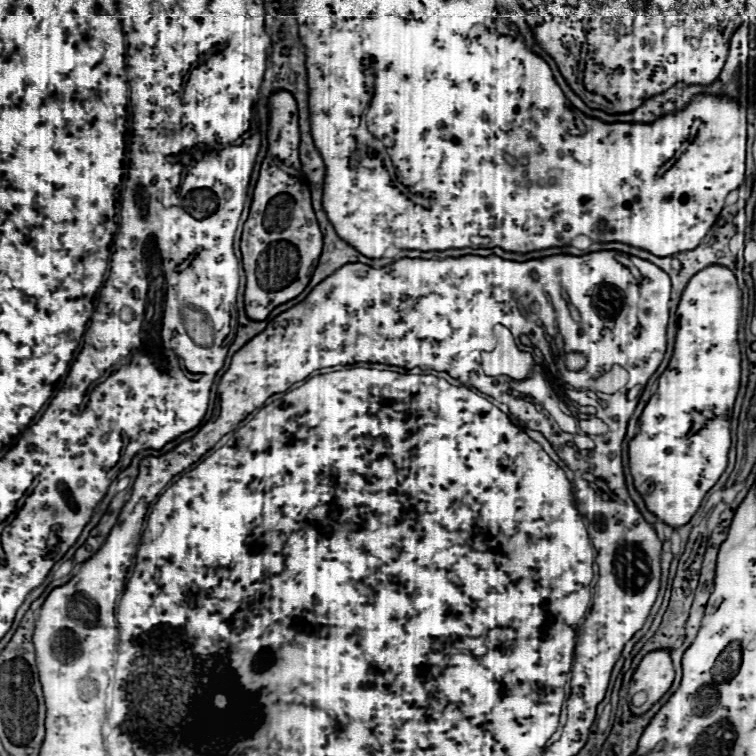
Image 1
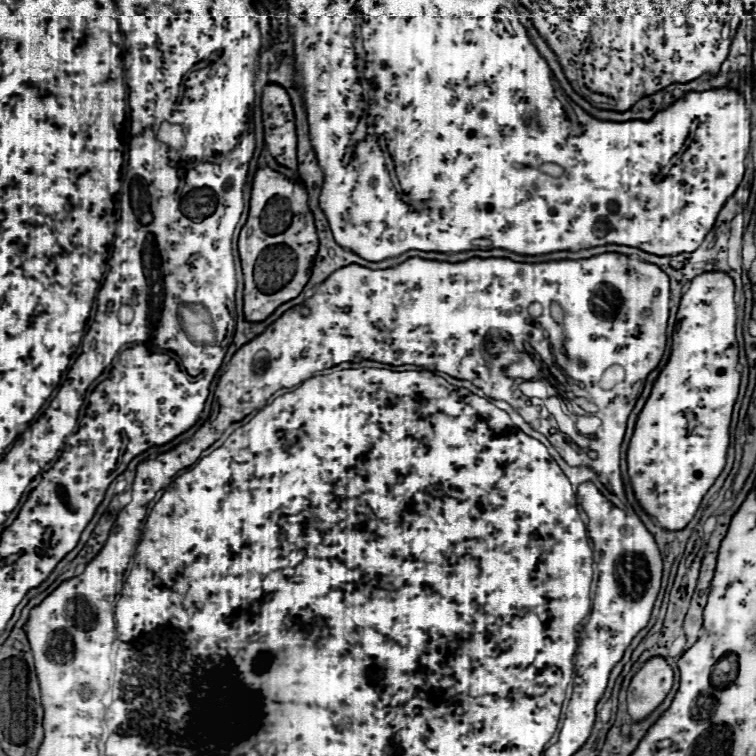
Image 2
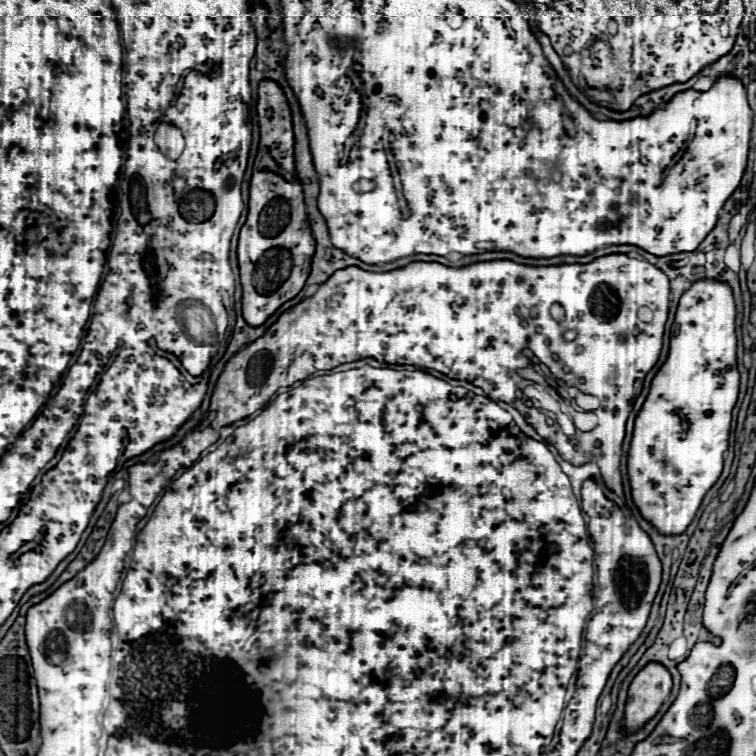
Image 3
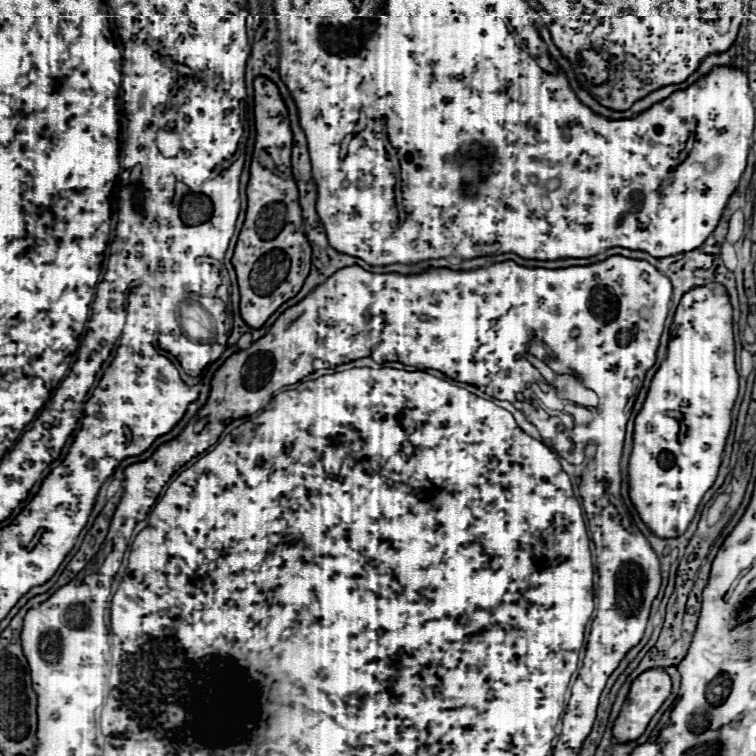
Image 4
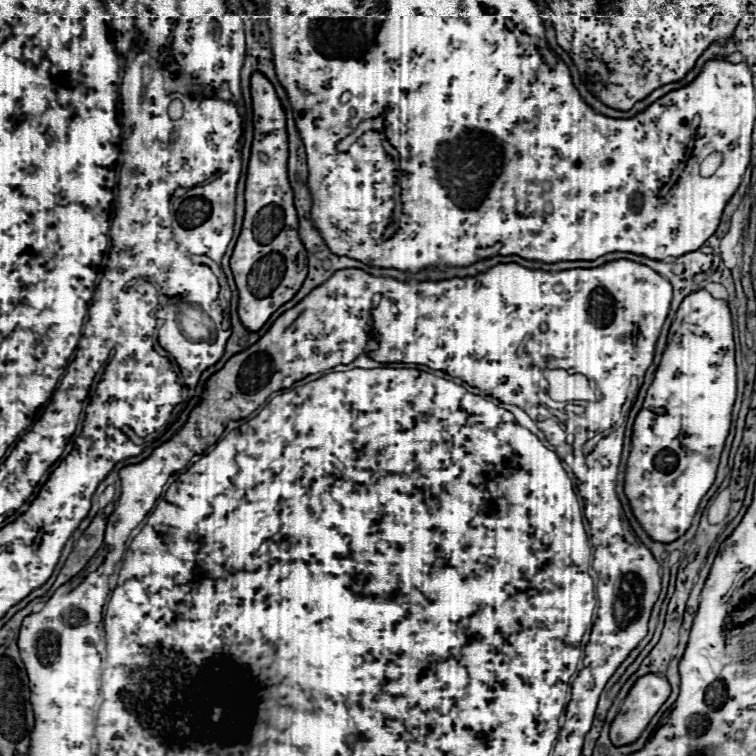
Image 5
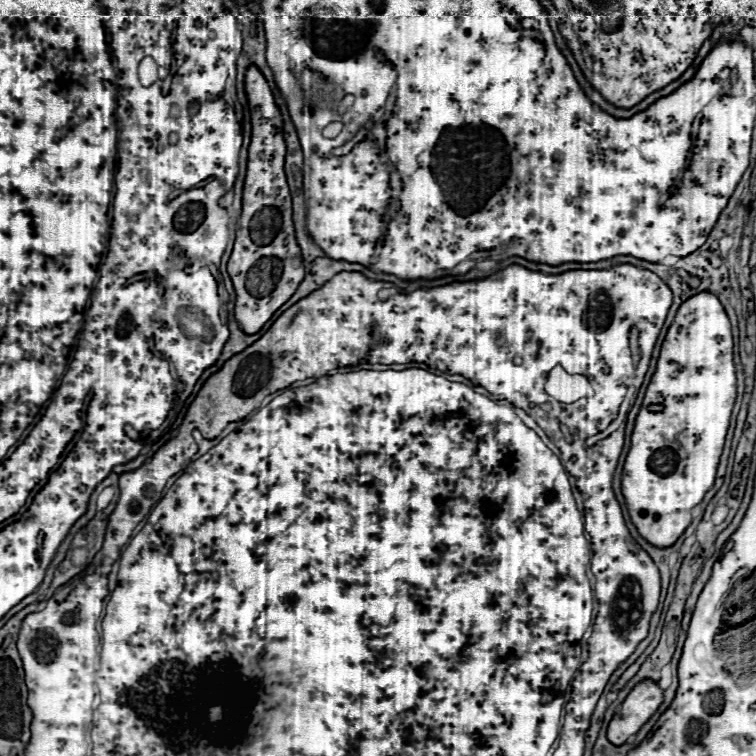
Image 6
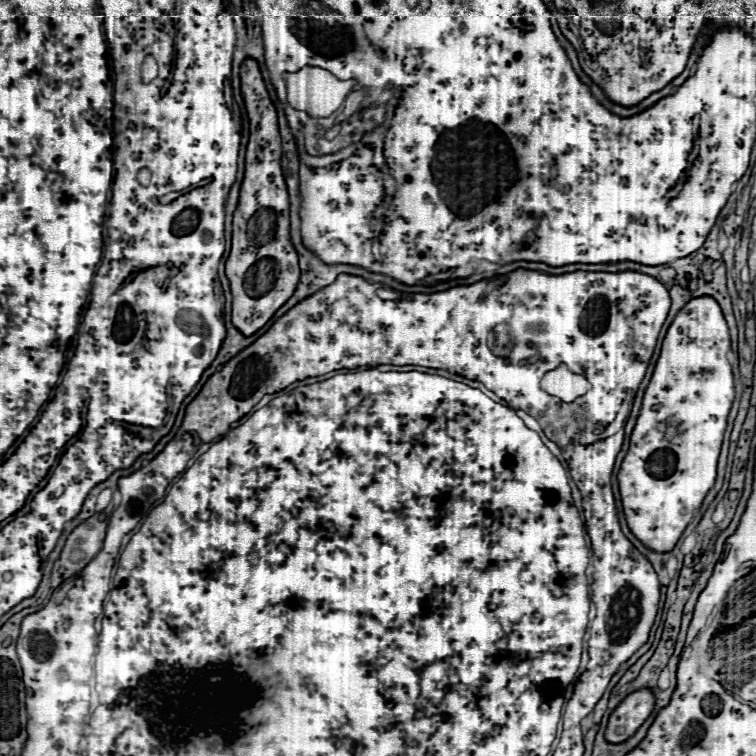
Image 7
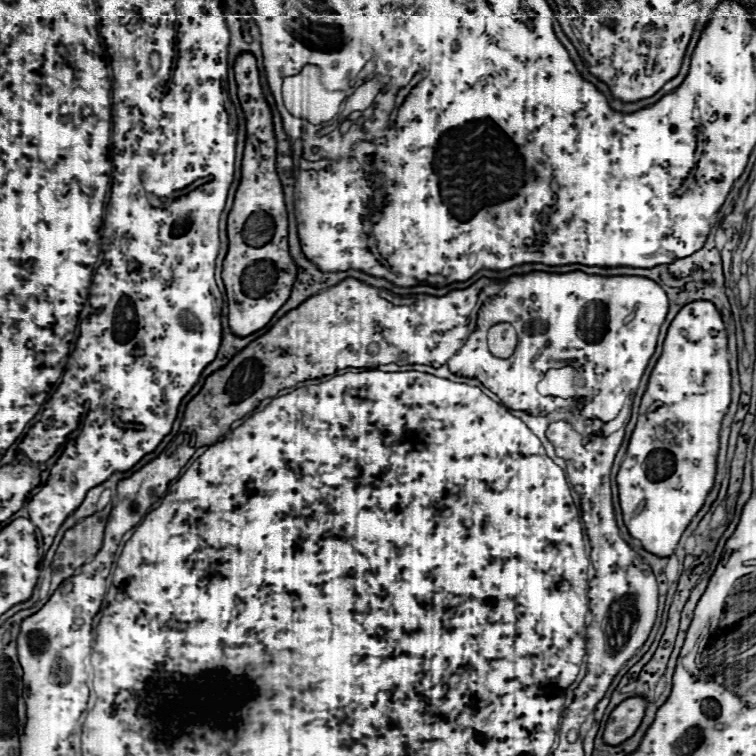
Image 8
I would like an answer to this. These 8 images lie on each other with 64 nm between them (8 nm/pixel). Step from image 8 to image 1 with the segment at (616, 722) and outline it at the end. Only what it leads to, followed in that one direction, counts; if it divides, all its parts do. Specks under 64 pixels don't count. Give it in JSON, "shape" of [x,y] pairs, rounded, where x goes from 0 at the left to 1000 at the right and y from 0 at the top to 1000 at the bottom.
{"shape":[[[868,860],[852,868],[844,886],[836,894],[831,913],[831,931],[839,947],[857,942],[889,907],[892,881],[886,862]]]}

